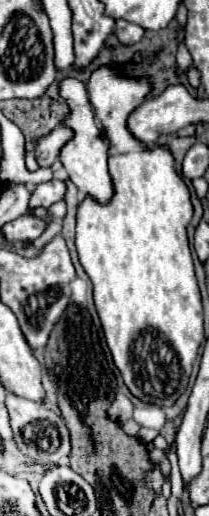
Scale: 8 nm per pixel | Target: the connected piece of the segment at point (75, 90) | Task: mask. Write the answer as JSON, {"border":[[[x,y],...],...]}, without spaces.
{"border":[[[67,76],[63,78],[61,82],[61,96],[67,100],[69,108],[71,108],[71,114],[69,118],[63,122],[65,126],[73,128],[75,132],[75,138],[69,140],[69,144],[65,144],[65,148],[61,150],[61,156],[59,160],[63,162],[67,174],[69,174],[69,180],[79,188],[81,192],[81,198],[87,198],[91,196],[93,200],[97,200],[99,204],[109,204],[111,198],[113,198],[113,180],[111,180],[111,174],[107,170],[107,158],[109,158],[109,148],[105,142],[101,142],[101,138],[97,136],[99,128],[95,124],[95,116],[93,116],[93,110],[91,110],[91,104],[89,104],[89,98],[87,98],[87,90],[85,86],[73,78],[73,76]]]}

